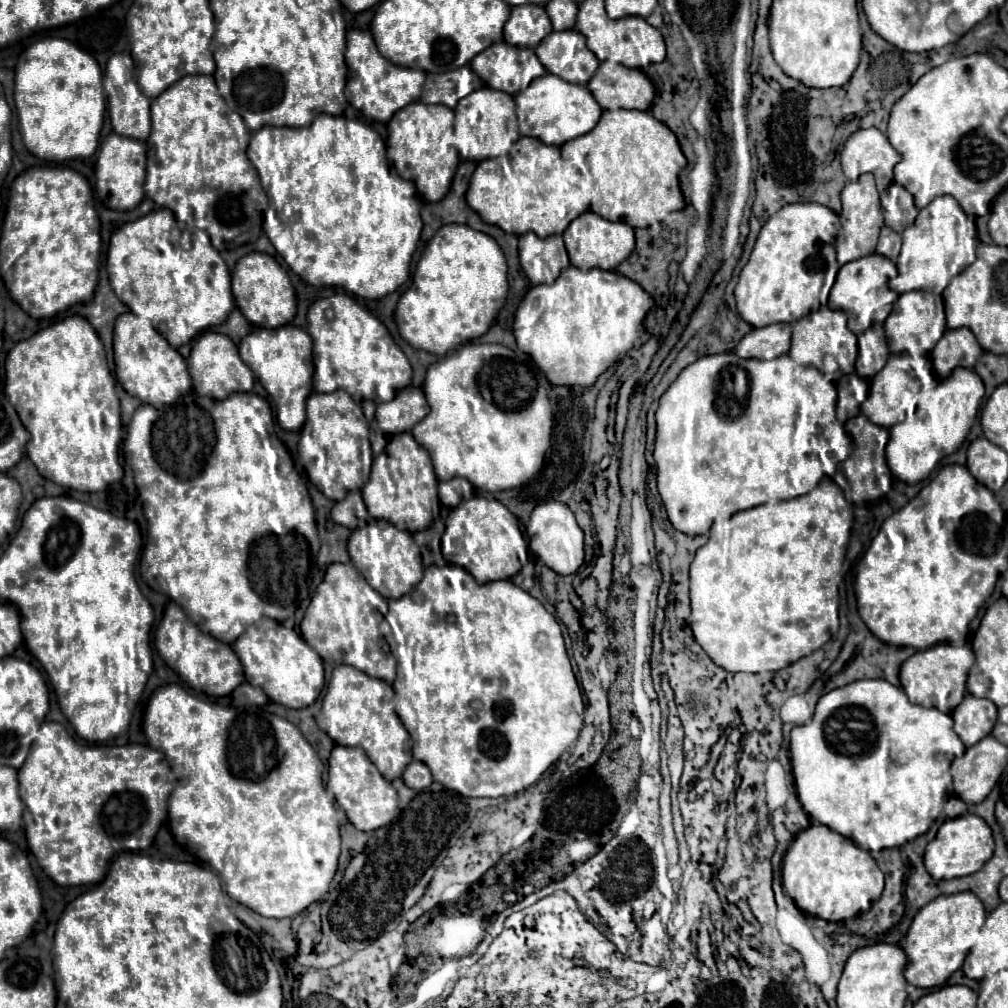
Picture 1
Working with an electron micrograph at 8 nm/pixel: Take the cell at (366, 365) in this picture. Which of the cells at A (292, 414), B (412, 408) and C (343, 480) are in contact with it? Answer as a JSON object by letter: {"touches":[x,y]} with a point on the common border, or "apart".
{"A":{"touches":[312,357]},"B":{"touches":[395,395]},"C":{"touches":[338,390]}}

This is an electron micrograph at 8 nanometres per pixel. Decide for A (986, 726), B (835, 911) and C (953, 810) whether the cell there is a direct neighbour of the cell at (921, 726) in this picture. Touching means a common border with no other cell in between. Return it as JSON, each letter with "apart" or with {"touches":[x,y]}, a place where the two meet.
{"A":{"touches":[955,731]},"B":{"touches":[837,832]},"C":{"touches":[944,804]}}

